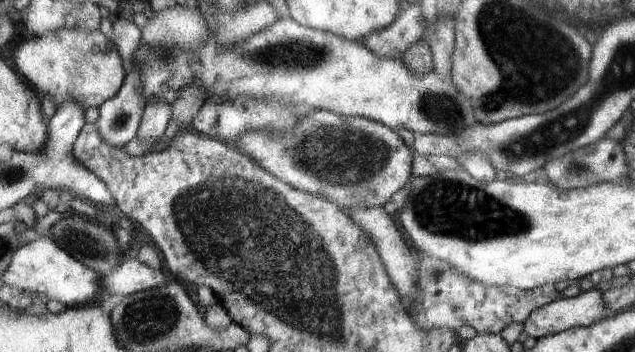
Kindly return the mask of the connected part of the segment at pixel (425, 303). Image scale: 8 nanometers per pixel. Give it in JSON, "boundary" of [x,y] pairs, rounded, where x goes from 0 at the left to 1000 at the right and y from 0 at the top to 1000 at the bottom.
{"boundary":[[[660,719],[658,736],[658,858],[647,864],[643,884],[660,935],[707,932],[720,940],[729,923],[742,923],[753,949],[787,946],[806,912],[825,918],[841,878],[885,844],[885,830],[879,830],[872,807],[835,824],[811,813],[764,815],[732,787],[704,744],[677,733],[671,719]]]}

